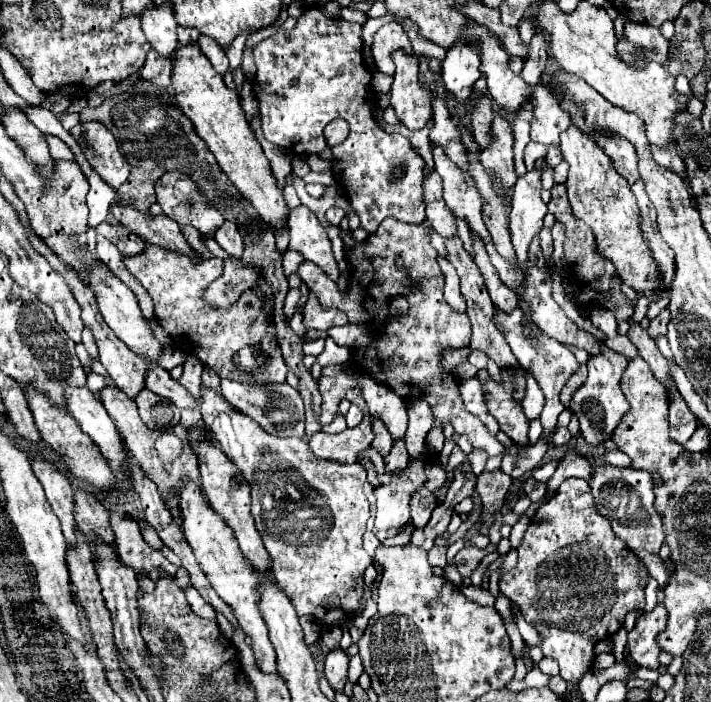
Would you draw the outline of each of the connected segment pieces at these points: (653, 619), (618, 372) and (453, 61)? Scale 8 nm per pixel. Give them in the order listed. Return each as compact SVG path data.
M657 604L651 612L637 618L635 628L629 632L627 648L631 652L631 658L639 666L647 668L659 668L659 646L655 642L655 634L663 630L667 624L667 610L663 604Z
M603 346L603 352L599 356L591 356L587 364L587 370L589 370L587 382L577 390L577 394L571 400L571 410L579 418L581 436L593 446L601 446L605 440L609 440L617 424L621 422L621 418L631 408L625 394L621 392L621 376L627 364L629 360L623 358L623 354L615 354L613 350Z
M453 46L447 50L447 58L443 60L443 82L461 106L469 104L473 84L479 78L479 58L475 58L471 46Z

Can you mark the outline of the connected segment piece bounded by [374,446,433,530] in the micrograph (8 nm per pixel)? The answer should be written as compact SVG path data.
M429 446L423 448L421 458L409 462L403 474L391 478L388 484L382 484L374 490L377 500L377 516L375 528L403 528L409 522L409 502L417 490L421 490L427 482L425 464L431 460L433 450Z

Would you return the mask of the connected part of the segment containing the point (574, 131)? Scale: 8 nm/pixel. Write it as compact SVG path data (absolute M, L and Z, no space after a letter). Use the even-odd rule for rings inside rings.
M575 126L561 134L561 152L563 160L569 164L567 192L573 216L583 220L593 230L595 250L615 264L621 280L637 294L643 294L651 300L661 300L667 292L667 286L661 280L659 266L653 260L649 246L643 246L641 210L627 180L615 172L609 156Z

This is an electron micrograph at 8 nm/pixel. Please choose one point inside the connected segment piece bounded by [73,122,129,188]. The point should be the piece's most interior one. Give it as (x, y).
(101, 149)

